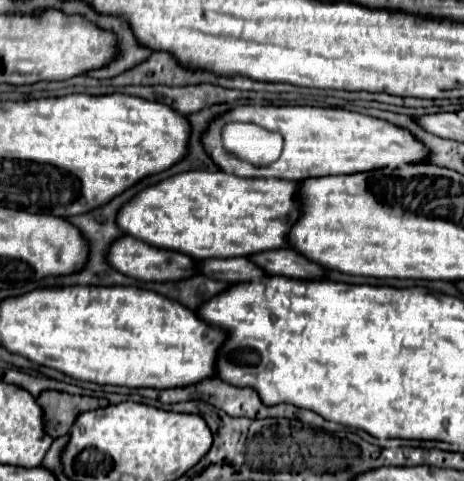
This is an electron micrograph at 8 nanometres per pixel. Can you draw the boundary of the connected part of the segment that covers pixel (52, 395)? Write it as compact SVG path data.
M42 391L36 397L36 403L44 411L44 431L52 439L66 435L76 419L76 415L108 405L106 399L68 395L68 393L60 393L60 391Z

